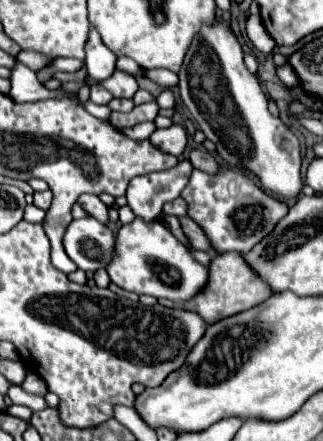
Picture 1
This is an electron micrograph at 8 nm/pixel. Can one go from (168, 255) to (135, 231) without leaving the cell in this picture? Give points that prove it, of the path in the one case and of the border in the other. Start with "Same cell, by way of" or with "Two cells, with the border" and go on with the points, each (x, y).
Same cell, by way of (152, 244)

